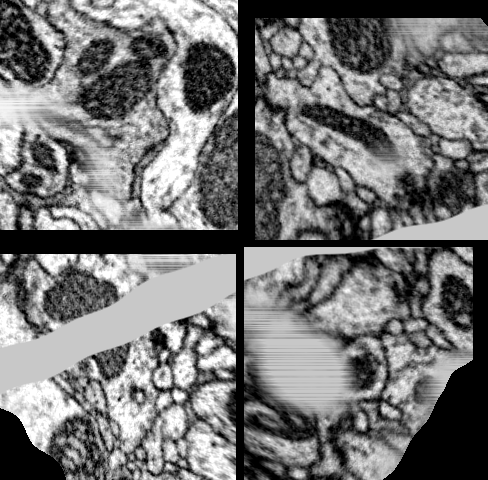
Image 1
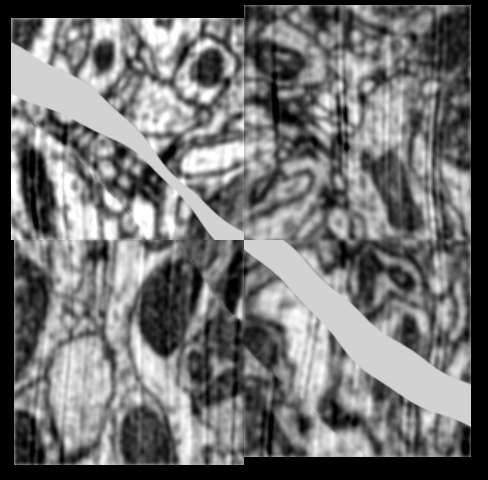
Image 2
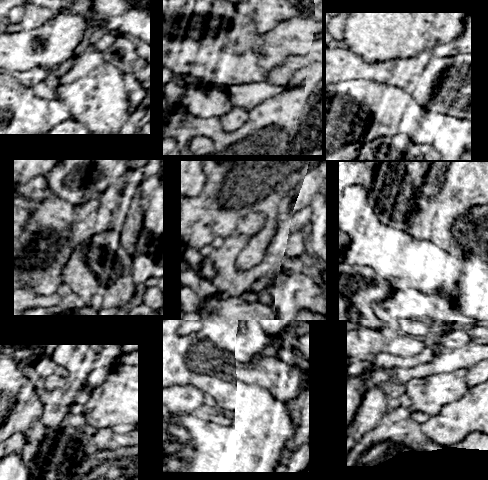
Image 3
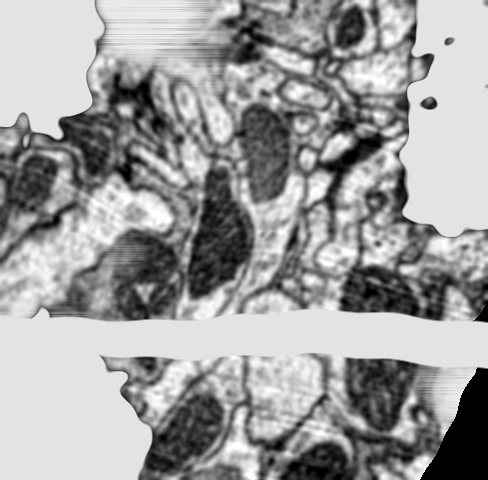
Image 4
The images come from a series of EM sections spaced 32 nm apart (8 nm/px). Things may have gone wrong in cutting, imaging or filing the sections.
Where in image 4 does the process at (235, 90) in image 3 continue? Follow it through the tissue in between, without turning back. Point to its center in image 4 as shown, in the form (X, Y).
(319, 180)

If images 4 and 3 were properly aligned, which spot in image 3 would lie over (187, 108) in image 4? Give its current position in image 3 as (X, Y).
(251, 256)

